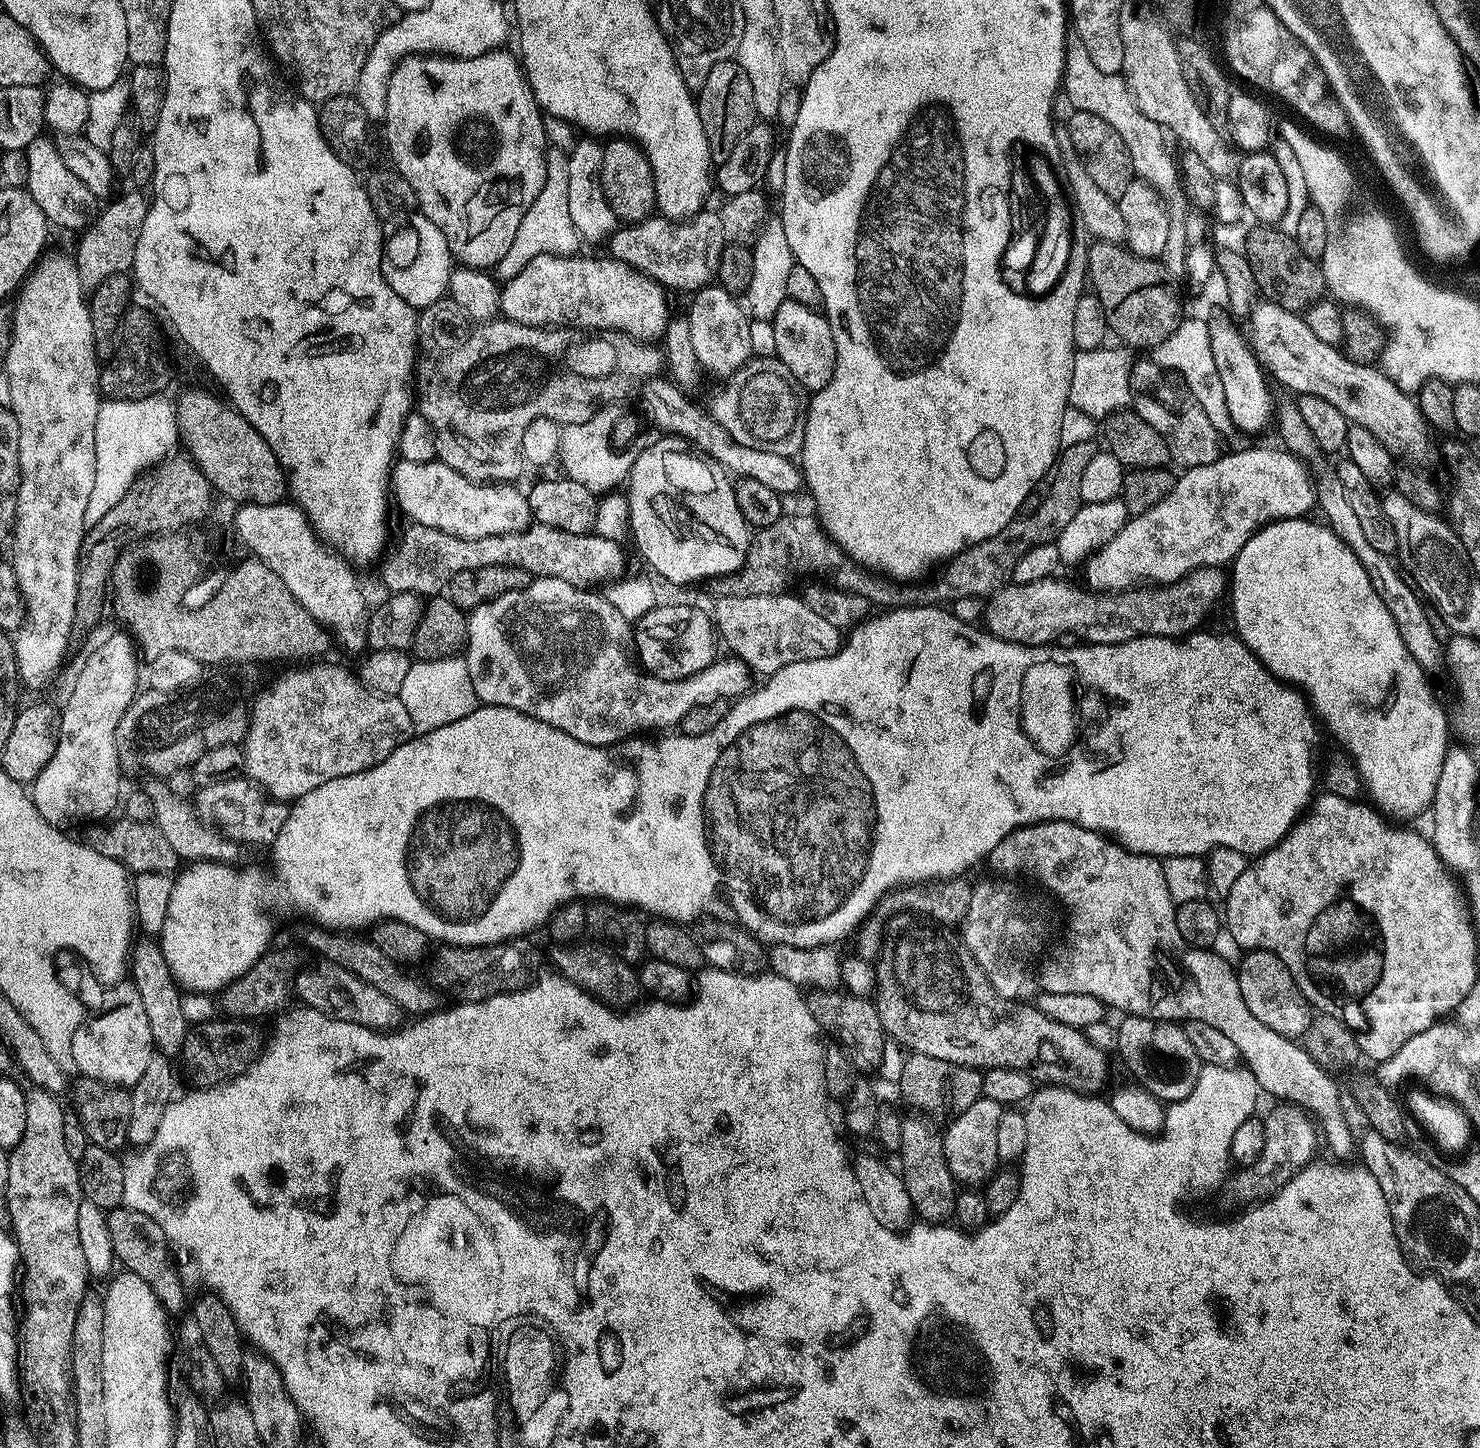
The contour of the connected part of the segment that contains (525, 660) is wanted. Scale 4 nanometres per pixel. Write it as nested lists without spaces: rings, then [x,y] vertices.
[[[545,576],[533,579],[532,583],[526,585],[522,590],[514,590],[510,594],[502,594],[490,602],[480,604],[467,613],[468,617],[468,643],[466,645],[466,659],[470,670],[470,682],[474,682],[474,694],[481,705],[493,704],[494,706],[506,706],[510,710],[518,710],[527,716],[538,718],[538,722],[546,722],[562,734],[570,734],[570,738],[578,738],[578,742],[586,742],[590,746],[604,748],[607,744],[619,744],[621,740],[635,737],[637,734],[648,734],[651,728],[664,728],[660,730],[672,730],[680,723],[680,719],[694,706],[706,706],[710,702],[727,700],[735,702],[742,696],[747,696],[754,687],[754,673],[748,667],[745,660],[738,660],[735,656],[728,654],[723,658],[713,660],[706,670],[698,670],[690,678],[681,680],[663,680],[645,672],[643,667],[637,663],[636,642],[634,639],[633,625],[609,602],[607,595],[596,590],[585,590],[570,586],[570,582],[562,582],[562,578],[546,578]]]

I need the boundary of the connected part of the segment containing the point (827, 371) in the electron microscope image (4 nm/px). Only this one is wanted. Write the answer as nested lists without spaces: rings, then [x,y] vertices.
[[[786,299],[778,306],[778,314],[772,319],[774,326],[774,346],[776,359],[780,360],[798,378],[804,391],[811,394],[822,390],[830,382],[836,365],[834,334],[823,312],[815,312],[798,302]]]

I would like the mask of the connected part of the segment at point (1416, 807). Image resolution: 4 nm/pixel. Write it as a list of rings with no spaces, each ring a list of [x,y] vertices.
[[[1301,518],[1298,520],[1276,520],[1272,524],[1267,524],[1260,529],[1242,546],[1242,550],[1236,555],[1236,559],[1230,565],[1230,596],[1232,592],[1232,616],[1236,619],[1235,635],[1240,641],[1266,666],[1270,675],[1277,680],[1295,686],[1302,693],[1308,702],[1308,707],[1312,709],[1315,719],[1320,720],[1328,727],[1328,732],[1337,740],[1339,747],[1347,752],[1355,764],[1360,783],[1367,799],[1385,817],[1396,822],[1412,822],[1420,811],[1431,809],[1434,790],[1438,786],[1438,774],[1442,774],[1442,762],[1446,758],[1450,741],[1448,741],[1448,716],[1444,713],[1444,708],[1440,705],[1440,700],[1436,697],[1436,692],[1432,689],[1429,673],[1425,672],[1422,666],[1406,650],[1406,642],[1402,642],[1402,634],[1398,634],[1398,626],[1394,626],[1394,618],[1390,610],[1386,610],[1386,602],[1378,598],[1378,590],[1370,582],[1370,574],[1358,562],[1354,550],[1334,534],[1327,523],[1319,522],[1315,524],[1312,518]]]

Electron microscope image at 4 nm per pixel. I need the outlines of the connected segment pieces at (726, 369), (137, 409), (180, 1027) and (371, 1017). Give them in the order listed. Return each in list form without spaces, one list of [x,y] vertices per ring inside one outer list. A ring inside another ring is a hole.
[[[719,286],[700,289],[691,297],[692,305],[686,312],[690,322],[694,350],[698,353],[698,362],[709,377],[727,378],[736,373],[747,360],[753,359],[750,346],[750,319],[745,305],[737,297]]]
[[[164,394],[151,395],[146,397],[139,397],[136,400],[118,400],[118,399],[105,399],[101,403],[98,410],[98,426],[94,430],[94,446],[96,447],[96,469],[94,470],[94,487],[90,494],[90,502],[86,505],[86,525],[91,526],[102,518],[106,518],[106,514],[110,514],[110,510],[114,510],[114,506],[118,506],[118,502],[122,502],[122,498],[130,490],[130,486],[141,476],[149,470],[156,468],[157,465],[164,463],[173,455],[172,452],[178,448],[180,444],[180,431],[176,425],[176,410],[171,399],[167,400]]]
[[[152,938],[137,939],[130,953],[130,979],[138,986],[138,995],[142,997],[142,1006],[146,1009],[146,1022],[150,1022],[152,1043],[169,1058],[179,1057],[186,1034],[190,1030],[189,1022],[182,1014],[182,989],[170,974],[159,943]]]
[[[320,962],[317,968],[309,972],[301,971],[296,977],[294,992],[299,999],[300,996],[304,999],[301,1001],[309,1008],[316,1008],[335,1020],[352,1020],[358,1026],[375,1032],[387,1034],[399,1029],[402,1024],[402,1013],[395,1002],[386,998],[382,990],[370,986],[370,982],[362,982],[362,978],[350,974],[350,970],[342,970],[342,966],[337,964]]]

